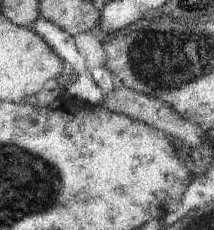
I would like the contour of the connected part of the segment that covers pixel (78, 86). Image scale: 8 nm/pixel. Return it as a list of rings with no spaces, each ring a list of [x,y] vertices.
[[[41,16],[31,25],[31,28],[37,36],[41,36],[47,42],[49,48],[61,60],[71,64],[76,76],[75,82],[70,86],[71,94],[77,94],[77,96],[105,96],[105,94],[95,94],[95,92],[99,92],[99,87],[96,84],[93,84],[93,88],[83,86],[83,80],[91,80],[91,76],[89,76],[89,71],[85,65],[85,58],[77,50],[74,36],[67,34],[59,26]]]

